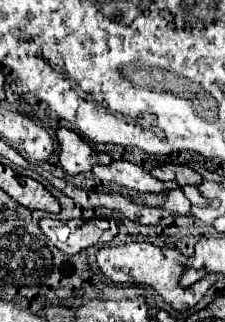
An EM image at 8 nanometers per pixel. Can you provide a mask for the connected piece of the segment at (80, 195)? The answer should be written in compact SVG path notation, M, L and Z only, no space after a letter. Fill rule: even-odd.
M65 184L63 194L69 194L69 196L71 196L77 204L81 204L83 208L93 208L93 206L95 206L95 204L89 202L89 192L85 192L85 190L81 190L81 188L75 188L75 186L71 186L71 184Z

